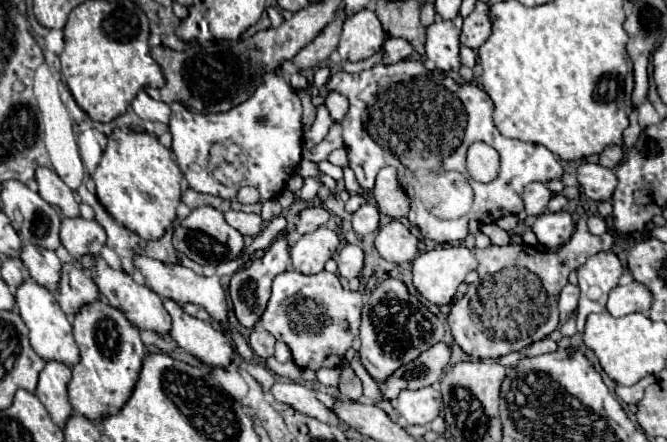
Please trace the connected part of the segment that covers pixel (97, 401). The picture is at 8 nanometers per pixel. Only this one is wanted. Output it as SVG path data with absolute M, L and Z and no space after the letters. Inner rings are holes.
M106 300L86 304L74 316L74 338L82 360L72 368L72 380L68 386L70 404L76 414L84 414L84 418L92 418L92 422L102 422L106 416L118 414L124 402L132 396L132 386L136 384L148 352L140 340L138 328L134 328L126 316Z

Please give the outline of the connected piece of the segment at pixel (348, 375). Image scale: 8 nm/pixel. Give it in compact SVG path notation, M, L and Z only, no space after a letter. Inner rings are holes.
M350 368L342 370L340 382L338 382L338 390L340 390L342 398L352 400L352 402L360 402L362 396L364 396L362 394L362 382L360 382L360 378Z

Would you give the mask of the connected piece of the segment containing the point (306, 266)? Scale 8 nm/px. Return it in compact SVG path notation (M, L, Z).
M320 226L318 230L300 236L290 248L292 268L302 274L318 274L324 270L326 260L330 260L338 248L340 240L334 230Z

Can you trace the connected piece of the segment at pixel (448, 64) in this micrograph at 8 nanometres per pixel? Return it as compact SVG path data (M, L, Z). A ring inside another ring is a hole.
M462 18L438 20L426 28L426 58L436 64L438 70L458 70L460 64L460 30Z

